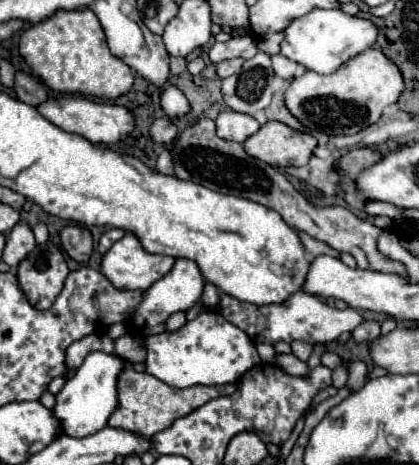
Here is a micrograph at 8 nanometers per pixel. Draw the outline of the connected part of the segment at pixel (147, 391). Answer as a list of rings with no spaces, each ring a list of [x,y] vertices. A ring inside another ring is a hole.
[[[126,365],[118,377],[118,407],[112,413],[108,425],[128,429],[128,431],[140,433],[144,437],[152,437],[152,435],[168,429],[176,419],[196,411],[196,407],[202,407],[210,399],[216,399],[222,395],[232,395],[234,391],[236,391],[236,385],[232,385],[232,383],[220,385],[220,387],[194,385],[194,387],[186,387],[186,389],[176,389],[146,371],[138,373],[130,365]]]

